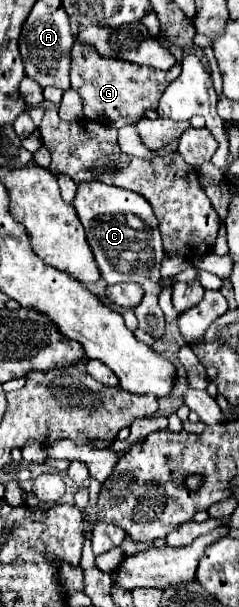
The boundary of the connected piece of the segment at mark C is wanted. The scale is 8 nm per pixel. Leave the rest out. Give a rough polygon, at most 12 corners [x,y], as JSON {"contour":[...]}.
{"contour":[[102,182],[74,208],[106,284],[138,282],[138,326],[160,340],[164,248],[146,198]]}

